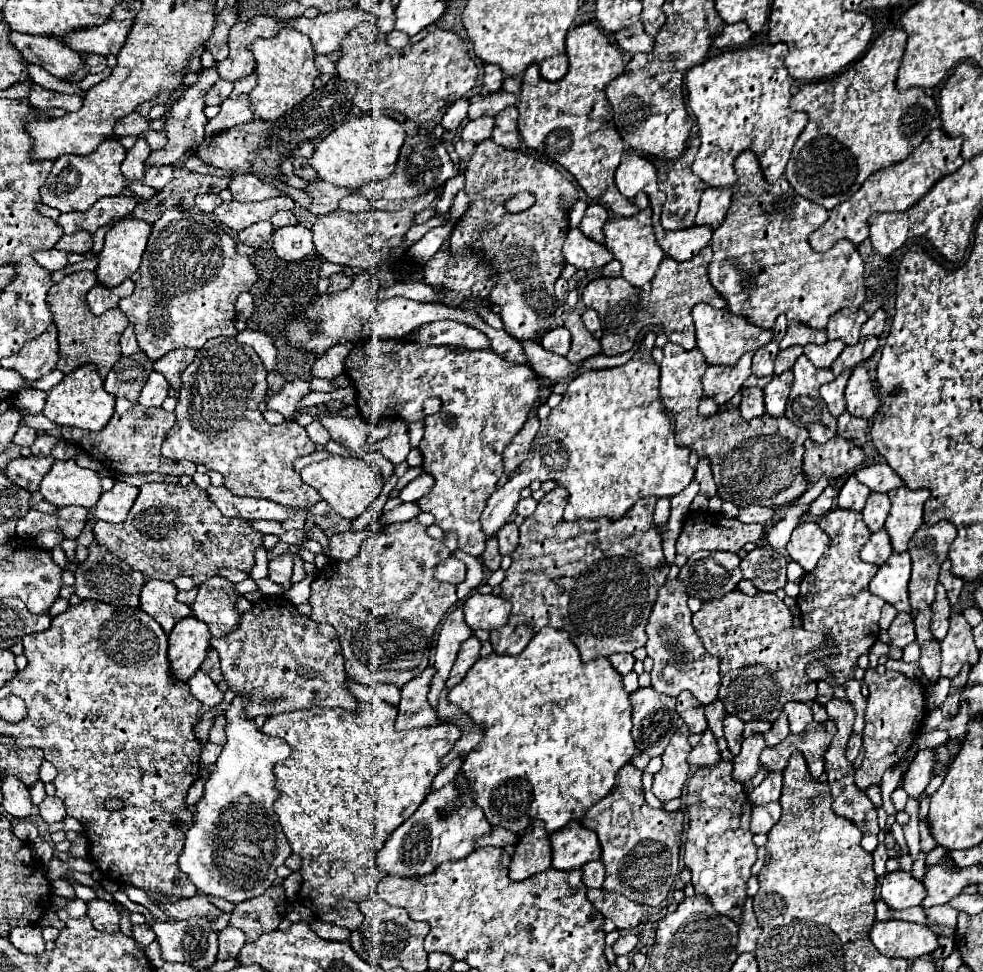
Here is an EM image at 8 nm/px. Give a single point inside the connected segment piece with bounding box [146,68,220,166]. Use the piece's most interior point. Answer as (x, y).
(185, 125)

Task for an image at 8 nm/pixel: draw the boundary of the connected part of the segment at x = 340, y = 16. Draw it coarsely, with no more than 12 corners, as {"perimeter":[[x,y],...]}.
{"perimeter":[[358,8],[298,16],[286,22],[310,36],[316,54],[336,52],[360,22]]}

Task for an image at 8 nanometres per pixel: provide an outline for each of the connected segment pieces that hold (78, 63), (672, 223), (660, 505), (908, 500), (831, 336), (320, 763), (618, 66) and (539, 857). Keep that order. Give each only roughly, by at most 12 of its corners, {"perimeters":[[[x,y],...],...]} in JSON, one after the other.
{"perimeters":[[[12,32],[26,62],[66,80],[86,66],[56,38]],[[700,138],[658,168],[664,230],[694,224],[708,188],[690,170]],[[658,498],[654,522],[664,528],[670,516],[670,498]],[[926,488],[890,490],[884,528],[892,548],[904,552],[924,522]],[[838,310],[828,320],[828,340],[854,346],[868,314]],[[396,706],[270,716],[298,898],[356,930],[454,724]],[[594,24],[566,36],[558,82],[536,64],[516,104],[528,148],[594,202],[638,212],[614,184],[624,142],[606,84],[622,52]],[[532,822],[512,854],[510,878],[552,866],[544,822]]]}

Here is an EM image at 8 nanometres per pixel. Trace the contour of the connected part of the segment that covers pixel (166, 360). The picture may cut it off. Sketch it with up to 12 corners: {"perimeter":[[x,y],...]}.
{"perimeter":[[172,350],[154,362],[174,390],[196,350]]}

